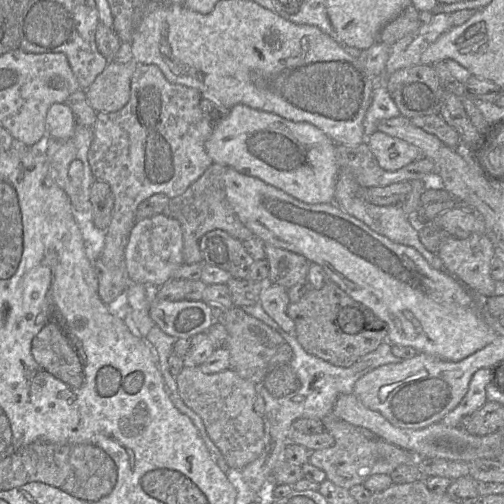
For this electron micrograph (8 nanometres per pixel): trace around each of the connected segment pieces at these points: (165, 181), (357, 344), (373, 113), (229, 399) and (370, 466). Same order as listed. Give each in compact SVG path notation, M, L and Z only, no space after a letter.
M142 64L132 75L128 103L116 112L97 113L88 162L95 179L108 183L114 196L112 219L106 229L105 245L100 255L108 268L116 268L125 258L125 248L136 222L136 210L140 203L158 193L163 193L170 199L183 194L212 165L205 143L213 128L200 109L201 99L197 89L172 84L157 66Z
M331 281L321 289L312 288L298 302L290 302L287 314L295 323L301 346L335 366L350 367L387 340L388 325Z
M377 83L373 89L372 102L366 111L363 120L363 129L366 136L370 136L377 129L382 119L389 119L401 115L394 100L391 98L384 83Z
M184 366L176 376L183 402L202 419L210 439L221 451L227 464L241 470L256 460L264 449L264 421L254 410L256 384L231 369L206 374L199 366Z
M333 415L326 416L321 421L324 424L324 430L331 434L335 441L329 448L312 451L309 455L309 463L323 470L326 479L347 490L355 485L363 484L372 475L390 475L398 466L416 458L409 451L394 444L377 437L366 436L363 433L365 429L354 426Z

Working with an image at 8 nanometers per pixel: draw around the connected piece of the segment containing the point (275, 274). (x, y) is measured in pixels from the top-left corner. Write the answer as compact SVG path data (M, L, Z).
M265 244L266 259L269 263L268 279L272 284L286 289L307 280L311 262L304 256Z

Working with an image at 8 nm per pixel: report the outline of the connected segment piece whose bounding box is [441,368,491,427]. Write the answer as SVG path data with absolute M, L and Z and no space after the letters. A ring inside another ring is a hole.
M491 368L477 370L469 383L468 391L460 403L441 422L448 426L460 426L460 422L468 414L480 409L486 402L486 386L491 380Z

